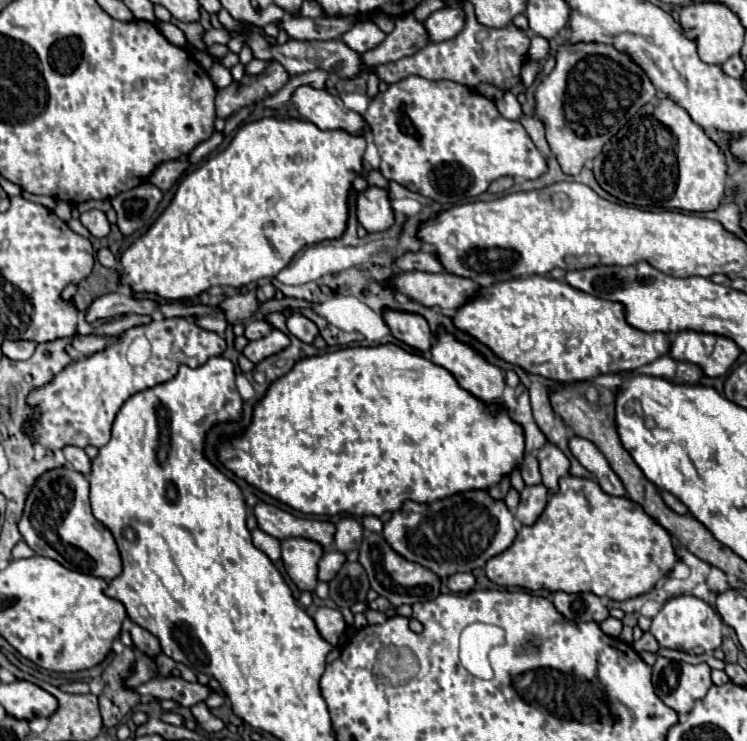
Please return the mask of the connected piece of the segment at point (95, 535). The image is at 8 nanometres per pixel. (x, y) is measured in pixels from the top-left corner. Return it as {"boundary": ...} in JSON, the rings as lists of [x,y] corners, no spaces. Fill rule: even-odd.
{"boundary":[[[68,466],[46,470],[34,482],[18,530],[36,554],[48,556],[70,570],[104,580],[112,580],[122,572],[122,560],[112,532],[92,516],[88,478]]]}

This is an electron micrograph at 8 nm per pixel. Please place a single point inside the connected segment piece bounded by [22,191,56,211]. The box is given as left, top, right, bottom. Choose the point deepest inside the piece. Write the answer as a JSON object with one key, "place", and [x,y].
{"place":[49,202]}

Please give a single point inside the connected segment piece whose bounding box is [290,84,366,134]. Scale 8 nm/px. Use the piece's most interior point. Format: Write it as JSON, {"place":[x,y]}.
{"place":[327,111]}

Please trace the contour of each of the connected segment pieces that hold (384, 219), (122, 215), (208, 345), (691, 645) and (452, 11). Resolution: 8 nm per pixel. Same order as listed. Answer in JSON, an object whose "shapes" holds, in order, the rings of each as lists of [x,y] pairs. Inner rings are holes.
{"shapes":[[[[370,186],[366,192],[358,194],[356,214],[360,224],[368,232],[384,232],[394,224],[394,210],[390,204],[388,190]]],[[[144,182],[132,190],[126,190],[112,198],[112,208],[116,210],[116,226],[124,236],[130,236],[138,230],[142,230],[152,214],[156,212],[158,202],[162,200],[162,192],[150,184]]],[[[168,318],[168,320],[152,320],[150,324],[134,326],[126,330],[116,342],[100,352],[94,352],[88,358],[68,364],[60,374],[54,376],[52,382],[34,390],[28,402],[38,408],[38,418],[32,424],[26,424],[26,430],[32,434],[36,442],[40,442],[48,452],[62,448],[66,444],[74,444],[86,448],[88,444],[100,448],[110,440],[110,426],[116,418],[120,406],[136,394],[138,390],[146,390],[160,382],[174,378],[182,364],[190,368],[202,366],[212,356],[222,356],[226,350],[226,342],[216,332],[208,332],[198,328],[186,318]],[[146,336],[152,354],[146,364],[132,366],[126,360],[128,346],[134,338]]],[[[682,594],[676,598],[670,598],[664,608],[652,618],[652,628],[650,632],[658,640],[660,646],[664,648],[674,648],[674,650],[684,650],[688,654],[710,654],[712,650],[720,648],[722,644],[722,618],[718,612],[714,612],[704,600]]],[[[442,8],[434,12],[424,26],[432,42],[442,42],[454,38],[464,28],[464,10],[462,8]]]]}

